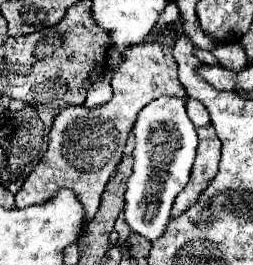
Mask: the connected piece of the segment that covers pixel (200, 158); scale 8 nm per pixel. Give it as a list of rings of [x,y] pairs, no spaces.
[[[207,124],[203,128],[197,128],[197,136],[199,136],[199,146],[197,146],[197,156],[193,162],[191,178],[187,186],[181,190],[181,194],[175,198],[173,212],[171,212],[173,218],[181,216],[185,210],[189,210],[199,200],[201,192],[209,186],[209,182],[215,178],[217,168],[219,168],[221,142],[213,126]]]

